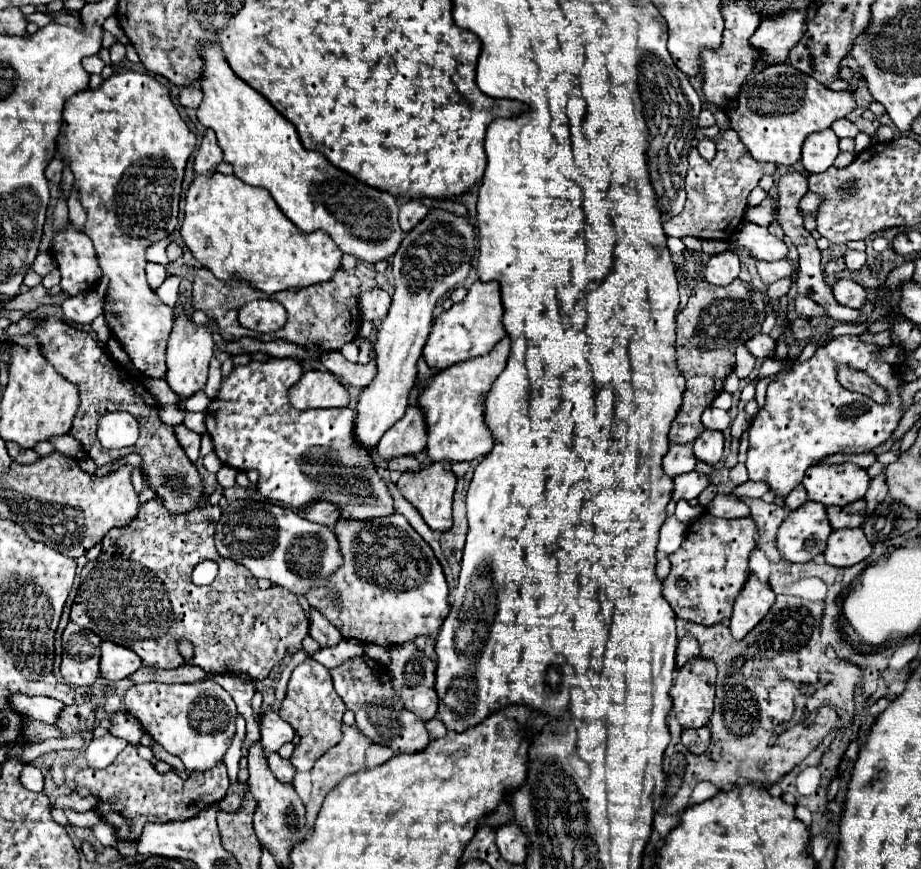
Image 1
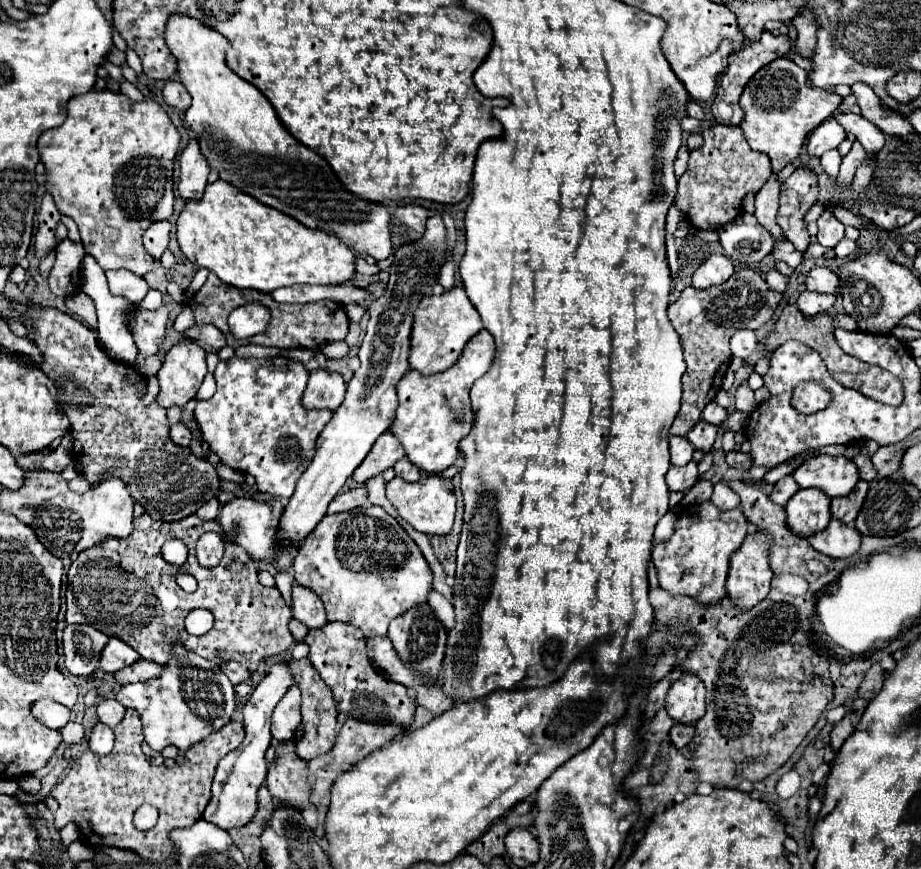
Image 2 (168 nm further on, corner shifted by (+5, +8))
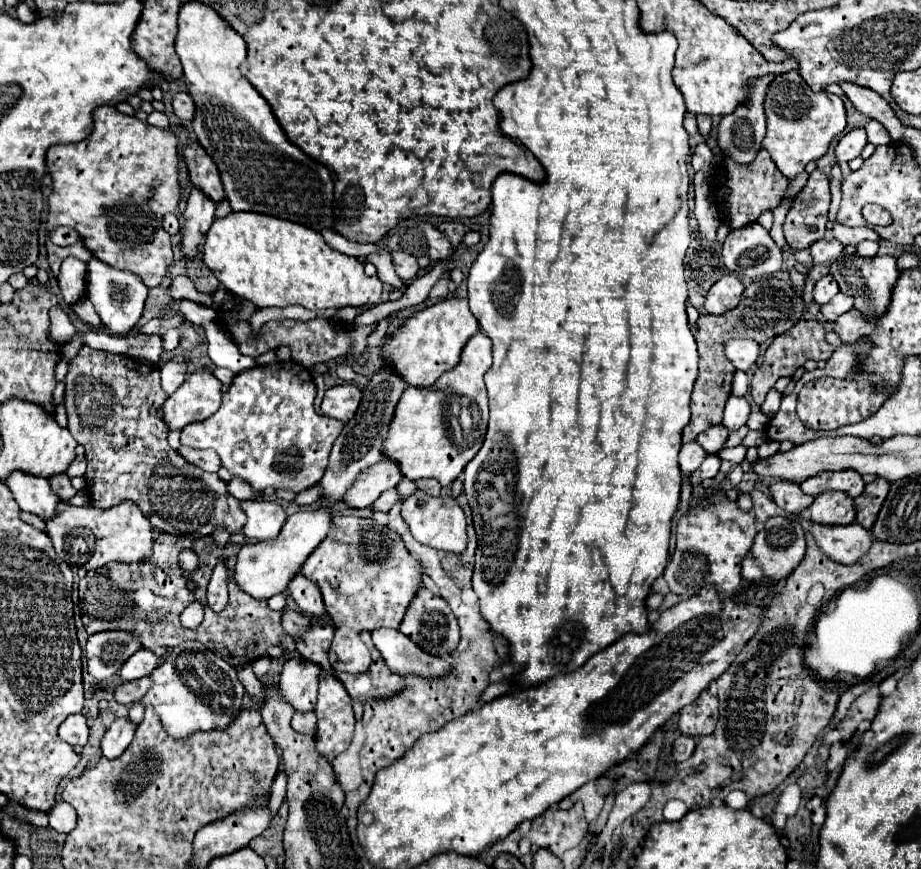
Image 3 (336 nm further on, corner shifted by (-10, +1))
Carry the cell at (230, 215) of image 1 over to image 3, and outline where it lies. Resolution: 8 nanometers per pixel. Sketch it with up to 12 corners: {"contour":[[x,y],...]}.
{"contour":[[232,211],[216,279],[258,307],[380,303],[382,281],[318,231]]}

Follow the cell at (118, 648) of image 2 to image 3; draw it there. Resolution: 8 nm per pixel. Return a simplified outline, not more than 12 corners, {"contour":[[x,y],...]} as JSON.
{"contour":[[140,649],[122,665],[122,681],[146,677],[160,659]]}

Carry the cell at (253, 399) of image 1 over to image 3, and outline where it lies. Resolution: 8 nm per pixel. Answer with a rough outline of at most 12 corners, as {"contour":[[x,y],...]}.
{"contour":[[306,367],[242,371],[182,429],[256,491],[314,487],[342,423]]}

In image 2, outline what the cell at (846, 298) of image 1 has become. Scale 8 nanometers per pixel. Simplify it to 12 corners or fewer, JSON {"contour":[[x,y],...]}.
{"contour":[[813,268],[805,286],[815,292],[837,292],[839,278],[829,268]]}

